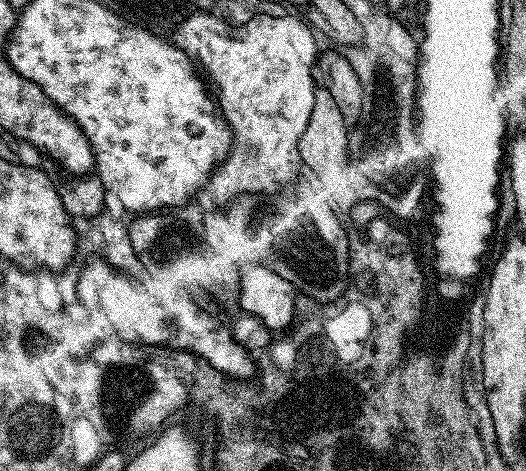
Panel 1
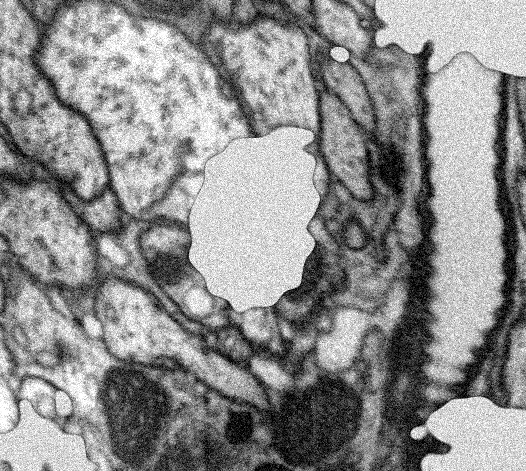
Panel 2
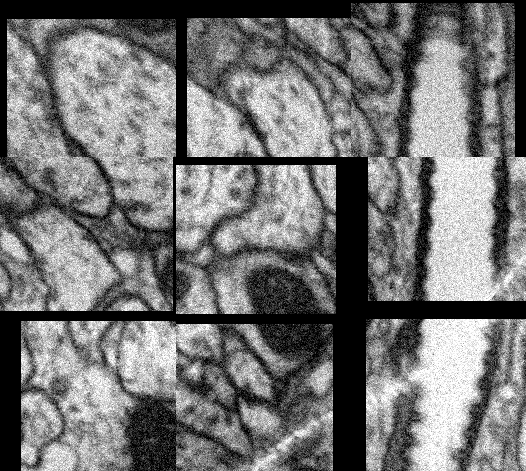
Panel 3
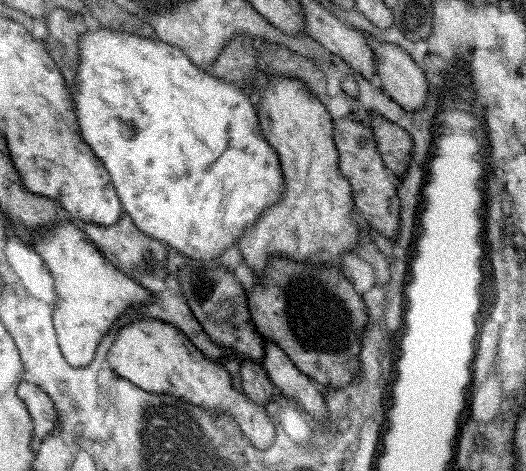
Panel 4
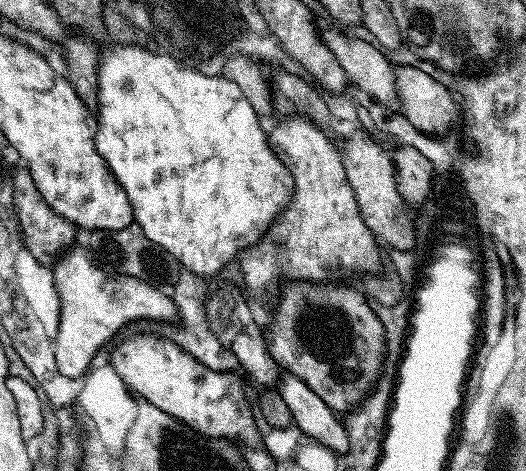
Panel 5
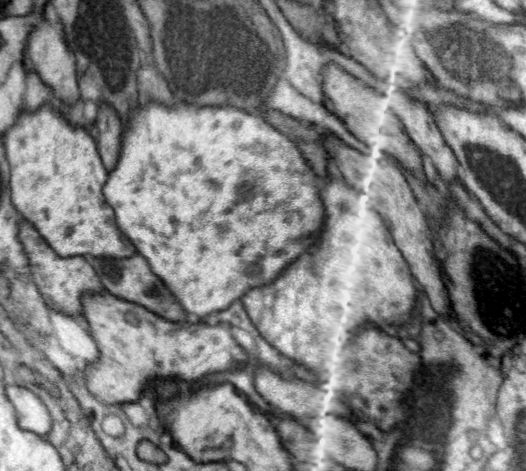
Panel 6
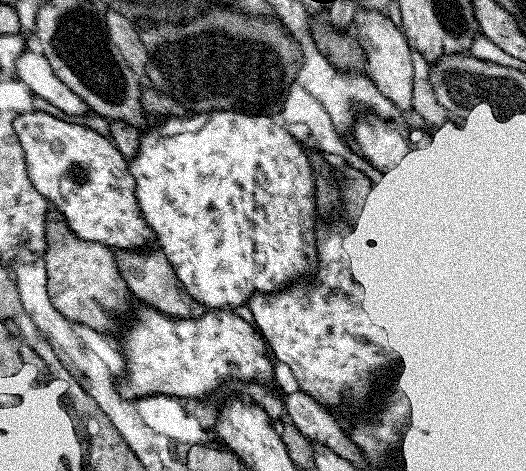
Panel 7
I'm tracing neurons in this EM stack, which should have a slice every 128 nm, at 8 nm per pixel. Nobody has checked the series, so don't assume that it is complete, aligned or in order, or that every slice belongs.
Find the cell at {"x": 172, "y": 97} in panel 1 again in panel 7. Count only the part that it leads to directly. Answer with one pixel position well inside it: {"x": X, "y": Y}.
{"x": 231, "y": 197}

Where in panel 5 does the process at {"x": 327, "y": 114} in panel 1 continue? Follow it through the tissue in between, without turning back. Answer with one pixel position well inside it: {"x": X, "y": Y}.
{"x": 370, "y": 171}

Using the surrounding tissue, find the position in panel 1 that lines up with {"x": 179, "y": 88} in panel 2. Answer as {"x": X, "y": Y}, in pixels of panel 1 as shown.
{"x": 166, "y": 96}

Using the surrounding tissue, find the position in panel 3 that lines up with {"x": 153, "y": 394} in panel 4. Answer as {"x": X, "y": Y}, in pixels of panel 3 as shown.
{"x": 165, "y": 417}

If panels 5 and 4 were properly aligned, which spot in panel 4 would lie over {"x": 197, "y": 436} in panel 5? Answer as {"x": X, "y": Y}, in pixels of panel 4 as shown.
{"x": 194, "y": 426}

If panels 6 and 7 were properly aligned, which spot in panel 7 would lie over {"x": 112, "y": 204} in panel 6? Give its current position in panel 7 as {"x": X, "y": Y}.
{"x": 130, "y": 178}

